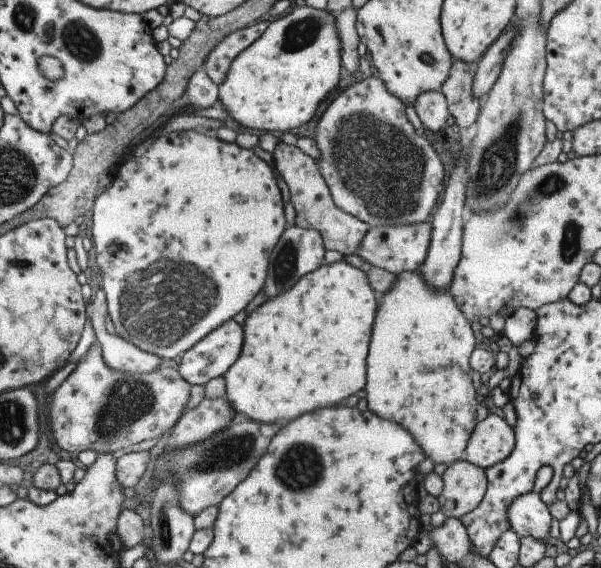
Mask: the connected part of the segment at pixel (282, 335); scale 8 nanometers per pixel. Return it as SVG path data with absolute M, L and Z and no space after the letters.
M341 259L336 263L326 265L323 263L317 267L312 273L303 275L296 283L281 295L277 295L272 299L264 301L255 309L243 323L242 327L242 347L239 358L231 365L231 368L222 376L225 385L225 396L231 409L235 411L238 418L251 419L258 423L279 422L283 424L291 422L291 419L313 411L315 407L331 407L337 405L339 401L343 401L345 397L357 393L359 389L365 387L365 355L367 355L367 341L369 341L369 333L371 333L371 323L373 323L373 313L376 311L376 301L378 294L373 292L366 281L366 275L363 271L347 265Z

